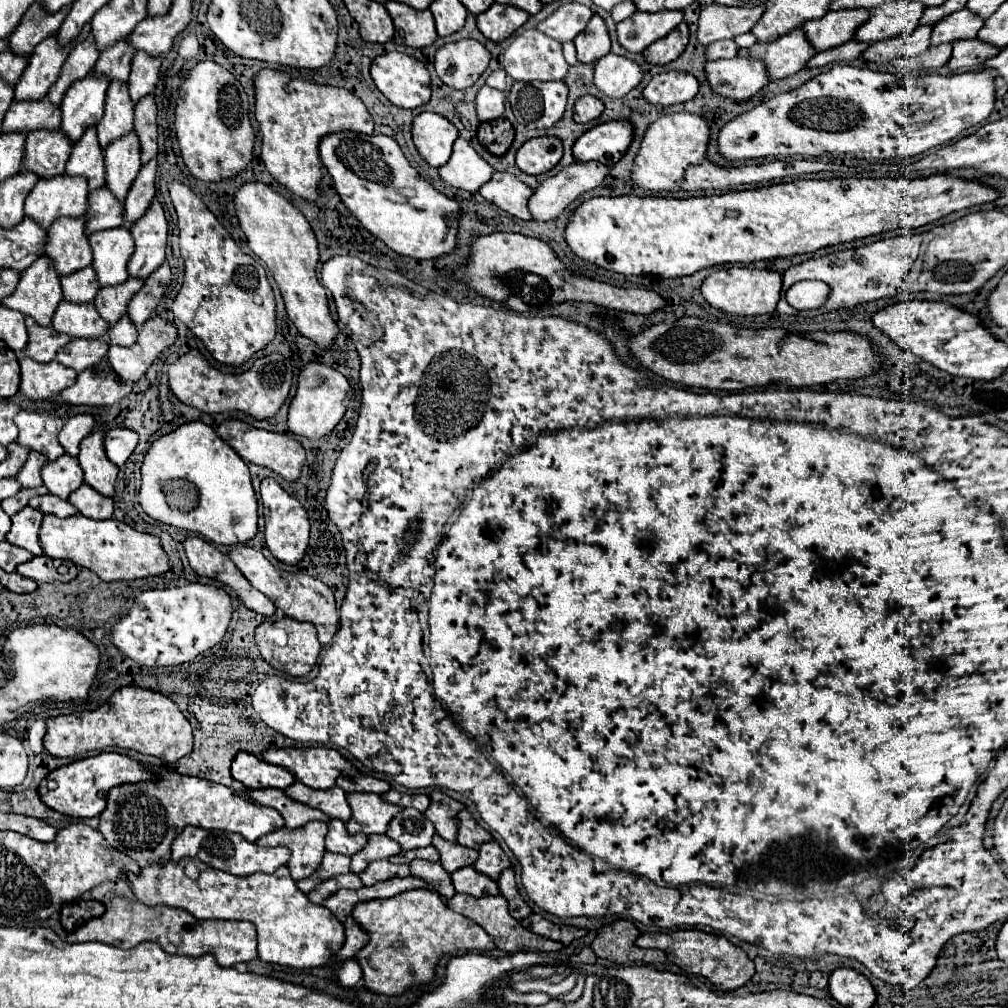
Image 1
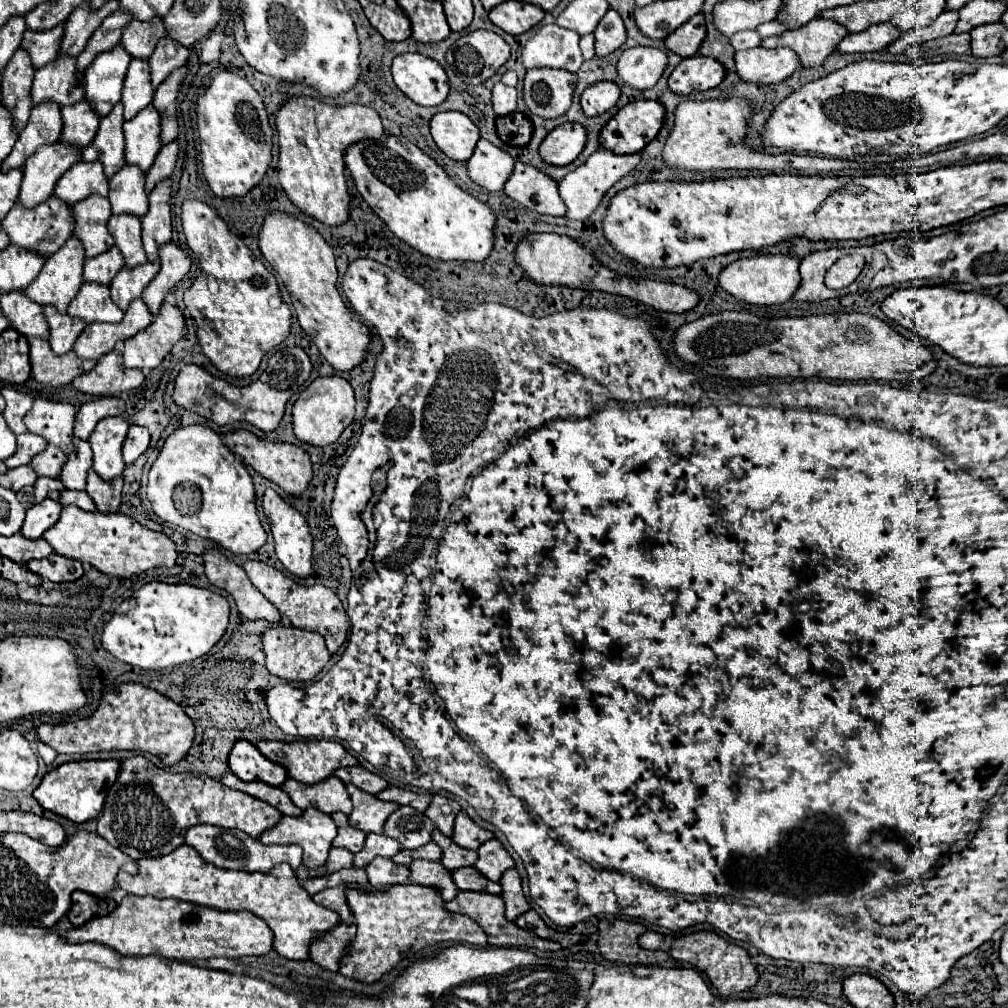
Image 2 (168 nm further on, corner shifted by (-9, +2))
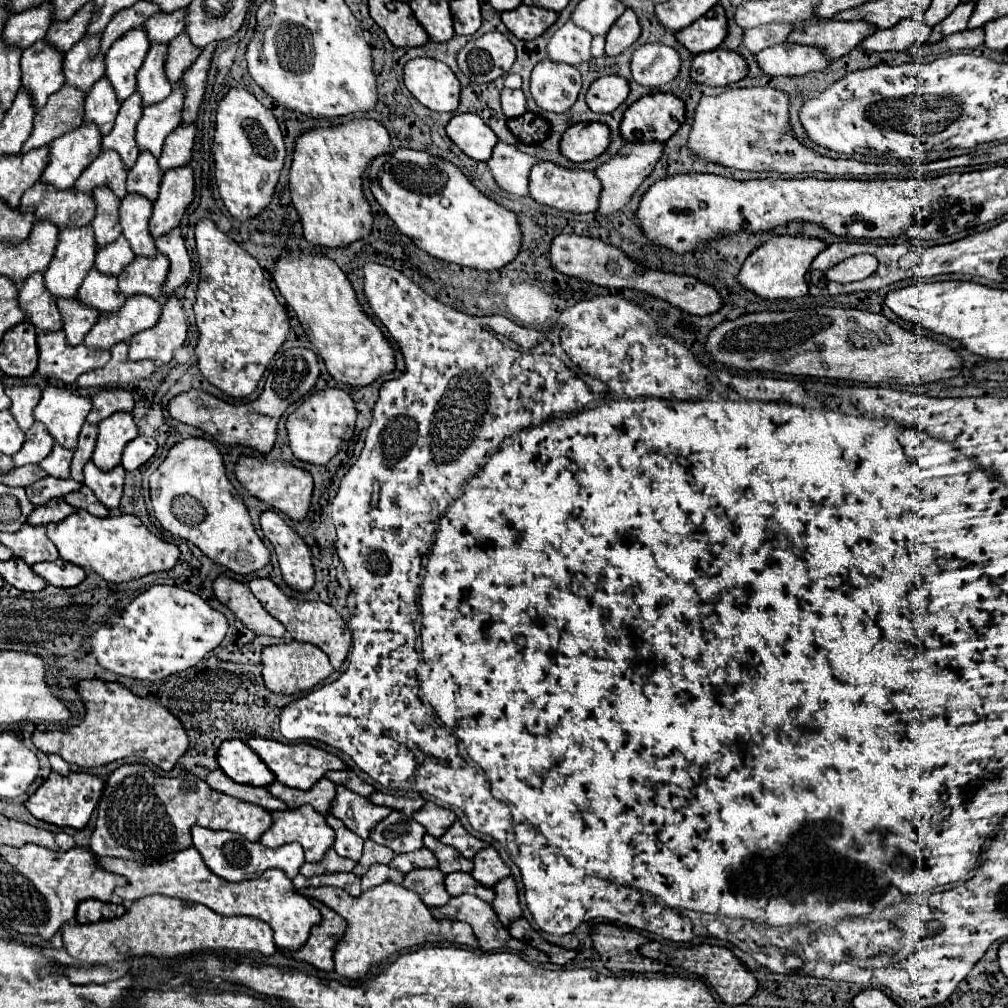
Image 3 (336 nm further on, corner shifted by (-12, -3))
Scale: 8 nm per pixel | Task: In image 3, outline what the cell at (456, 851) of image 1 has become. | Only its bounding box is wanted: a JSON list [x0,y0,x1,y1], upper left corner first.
[424,834,472,874]

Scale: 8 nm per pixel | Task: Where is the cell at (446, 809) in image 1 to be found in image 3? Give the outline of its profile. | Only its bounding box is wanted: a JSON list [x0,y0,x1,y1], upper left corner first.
[412,802,456,838]

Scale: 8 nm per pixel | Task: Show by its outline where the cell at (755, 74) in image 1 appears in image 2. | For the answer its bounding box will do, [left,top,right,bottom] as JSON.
[735,47,799,85]

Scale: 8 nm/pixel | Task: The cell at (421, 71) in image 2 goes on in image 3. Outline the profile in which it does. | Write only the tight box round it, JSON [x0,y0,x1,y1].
[404,58,460,112]

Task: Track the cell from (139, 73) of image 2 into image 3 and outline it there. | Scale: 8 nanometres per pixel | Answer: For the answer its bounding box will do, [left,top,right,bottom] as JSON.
[138,44,172,106]

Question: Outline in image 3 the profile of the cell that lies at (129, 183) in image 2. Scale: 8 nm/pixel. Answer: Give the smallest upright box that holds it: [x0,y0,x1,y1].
[128,154,162,200]

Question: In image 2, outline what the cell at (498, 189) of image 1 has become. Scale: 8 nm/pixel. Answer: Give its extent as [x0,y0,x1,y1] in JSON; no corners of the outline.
[503,161,565,215]

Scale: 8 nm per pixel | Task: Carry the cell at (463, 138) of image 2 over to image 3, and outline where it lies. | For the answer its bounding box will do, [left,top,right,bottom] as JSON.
[446,114,498,160]

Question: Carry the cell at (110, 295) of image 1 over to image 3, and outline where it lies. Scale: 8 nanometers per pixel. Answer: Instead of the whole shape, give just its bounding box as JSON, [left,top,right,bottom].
[118,254,168,298]

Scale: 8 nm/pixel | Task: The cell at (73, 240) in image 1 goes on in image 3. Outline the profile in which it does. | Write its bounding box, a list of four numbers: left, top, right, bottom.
[92,186,122,246]

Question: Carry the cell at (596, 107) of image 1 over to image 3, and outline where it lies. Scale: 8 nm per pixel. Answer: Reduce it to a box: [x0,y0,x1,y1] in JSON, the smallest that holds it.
[586,76,630,112]

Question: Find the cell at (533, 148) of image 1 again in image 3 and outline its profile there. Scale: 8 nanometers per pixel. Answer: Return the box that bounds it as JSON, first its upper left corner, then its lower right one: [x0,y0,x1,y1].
[560,122,610,162]

